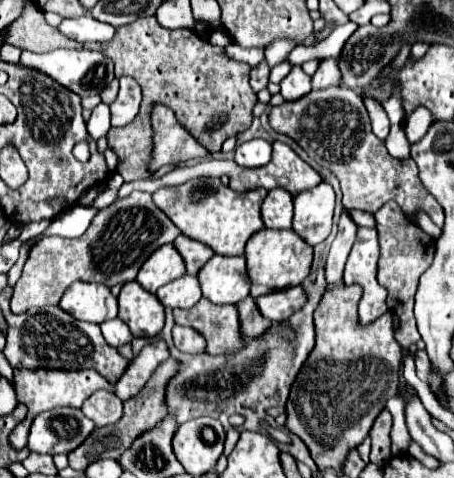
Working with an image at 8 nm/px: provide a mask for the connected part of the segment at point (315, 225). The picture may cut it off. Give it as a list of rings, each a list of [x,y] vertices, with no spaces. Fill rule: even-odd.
[[[320,182],[310,190],[294,196],[292,230],[310,246],[324,242],[332,230],[334,190],[328,182]]]

